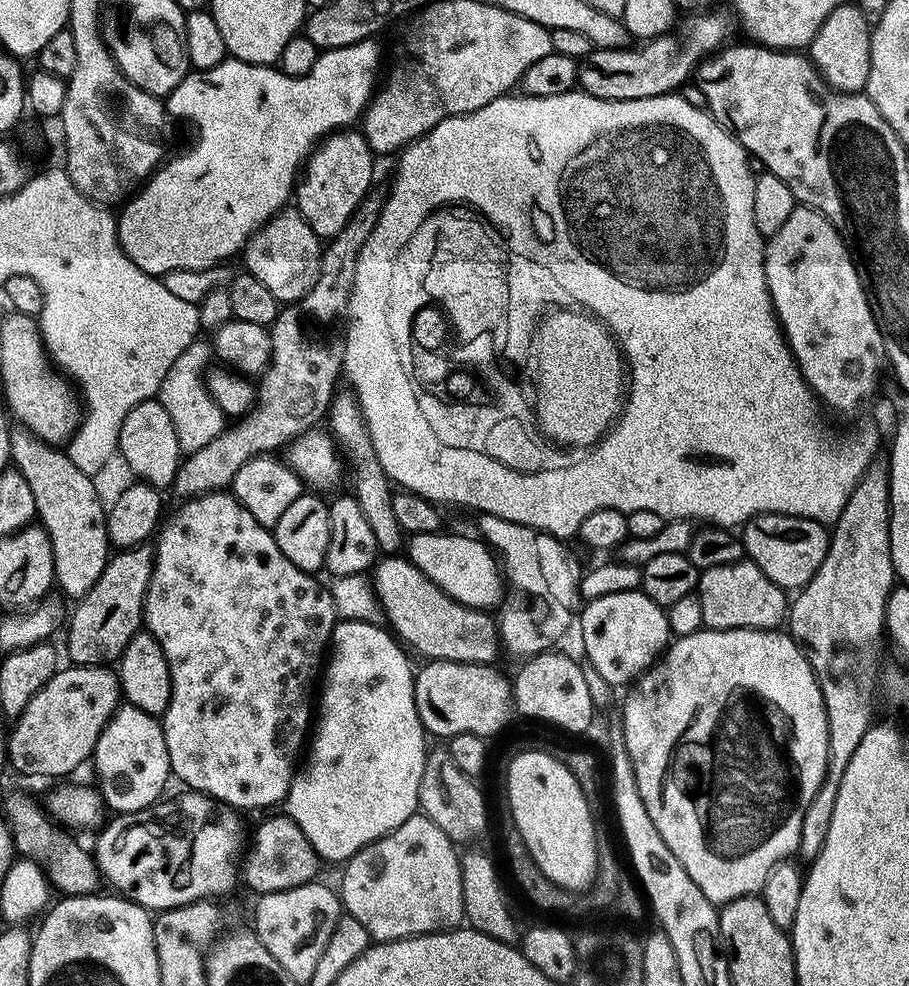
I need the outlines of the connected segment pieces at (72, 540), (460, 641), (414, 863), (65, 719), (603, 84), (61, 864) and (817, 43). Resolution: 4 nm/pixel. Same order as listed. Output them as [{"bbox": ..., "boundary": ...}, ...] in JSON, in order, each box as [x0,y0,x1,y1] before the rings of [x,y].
[{"bbox":[8,423,110,602],"boundary":[[[13,423],[8,433],[11,463],[33,490],[36,515],[53,546],[55,587],[60,587],[72,602],[78,602],[90,594],[90,586],[106,570],[110,555],[106,504],[100,501],[97,481],[78,470],[67,451],[40,440],[23,424]]]},{"bbox":[370,554,502,665],"boundary":[[[388,554],[377,559],[370,583],[376,594],[379,611],[388,619],[387,627],[413,653],[416,651],[418,655],[424,656],[420,658],[495,665],[496,659],[502,656],[502,645],[493,617],[487,611],[467,608],[465,604],[450,598],[403,555]]]},{"bbox":[338,814,465,942],"boundary":[[[423,814],[412,816],[406,822],[402,822],[402,826],[395,828],[390,834],[378,838],[372,844],[367,844],[362,850],[358,850],[358,854],[351,856],[343,865],[344,877],[340,880],[340,888],[338,887],[338,895],[343,911],[347,915],[358,918],[358,922],[362,922],[362,926],[366,926],[369,937],[376,942],[404,940],[407,936],[427,936],[429,932],[447,932],[461,927],[465,923],[464,903],[462,902],[462,874],[460,873],[461,857],[458,852],[456,856],[456,848],[457,845],[454,841],[431,818]]]},{"bbox":[8,666,122,778],"boundary":[[[64,666],[52,675],[50,682],[46,682],[46,686],[42,686],[34,694],[34,698],[30,698],[30,702],[26,702],[26,710],[22,710],[22,714],[15,717],[14,723],[11,725],[8,733],[8,762],[14,769],[17,768],[24,776],[60,776],[56,778],[68,778],[72,771],[75,770],[79,764],[84,764],[93,759],[96,743],[102,734],[102,730],[110,722],[110,718],[116,712],[116,709],[121,707],[122,693],[120,691],[120,677],[111,667],[108,666]]]},{"bbox":[578,10,734,100],"boundary":[[[697,10],[693,11],[691,14],[685,15],[683,19],[677,23],[674,34],[669,34],[666,36],[659,36],[656,40],[647,41],[643,46],[636,46],[640,48],[635,48],[635,46],[629,46],[626,48],[596,48],[592,55],[587,57],[586,62],[581,63],[578,68],[578,88],[579,91],[588,93],[589,96],[594,98],[602,98],[603,100],[637,100],[638,98],[650,98],[651,96],[667,96],[669,94],[675,93],[684,83],[691,81],[693,79],[694,73],[697,66],[700,64],[701,60],[712,55],[713,52],[717,51],[721,46],[727,45],[729,41],[733,39],[732,36],[732,20],[734,24],[734,16],[731,11],[728,12],[712,12],[713,10]]]},{"bbox":[3,792,102,896],"boundary":[[[8,792],[4,796],[3,819],[8,821],[12,831],[12,843],[21,857],[36,861],[46,870],[51,887],[64,896],[90,896],[101,887],[102,877],[96,866],[96,857],[80,844],[75,844],[68,836],[59,832],[61,829],[46,815],[24,792]]]},{"bbox":[810,2,871,94],"boundary":[[[841,2],[816,32],[810,45],[810,59],[829,88],[838,92],[860,94],[868,87],[871,45],[870,20],[868,24],[867,18],[854,5]]]}]

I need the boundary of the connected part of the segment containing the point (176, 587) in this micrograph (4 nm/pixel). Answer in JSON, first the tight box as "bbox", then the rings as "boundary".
{"bbox":[143,491,338,808],"boundary":[[[231,491],[206,492],[185,499],[181,504],[184,505],[169,520],[167,517],[163,521],[155,537],[157,540],[156,544],[154,543],[150,586],[146,590],[143,623],[143,627],[156,639],[158,646],[162,646],[162,654],[166,654],[166,662],[170,666],[172,701],[163,714],[162,723],[166,754],[172,767],[171,775],[175,779],[177,776],[184,783],[185,789],[210,796],[229,808],[268,808],[279,800],[281,803],[287,797],[288,787],[292,784],[294,769],[297,767],[296,755],[299,754],[300,747],[301,752],[305,747],[306,737],[309,735],[308,719],[311,716],[313,719],[314,716],[312,687],[315,684],[317,687],[318,677],[330,648],[332,628],[338,623],[336,604],[332,600],[331,591],[325,585],[323,588],[313,573],[298,570],[298,566],[294,566],[294,562],[290,562],[290,558],[286,558],[286,554],[278,550],[275,535],[269,529],[263,528],[258,518],[254,518],[254,514],[250,514],[250,510],[246,510],[246,506],[242,506],[242,502],[238,502],[238,498],[232,495]]]}

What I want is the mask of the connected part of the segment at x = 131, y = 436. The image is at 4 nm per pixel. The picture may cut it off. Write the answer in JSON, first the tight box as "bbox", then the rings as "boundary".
{"bbox":[118,400,182,489],"boundary":[[[143,400],[130,414],[126,414],[126,422],[122,422],[122,430],[118,434],[118,456],[133,472],[137,481],[151,484],[153,488],[167,489],[176,476],[182,459],[182,451],[175,433],[174,424],[159,400]]]}

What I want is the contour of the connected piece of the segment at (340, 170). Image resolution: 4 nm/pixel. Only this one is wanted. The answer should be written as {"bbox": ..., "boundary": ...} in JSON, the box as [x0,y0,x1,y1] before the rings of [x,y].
{"bbox":[294,128,374,240],"boundary":[[[354,128],[337,130],[319,141],[306,160],[304,175],[294,190],[294,204],[322,240],[332,239],[373,187],[374,154],[363,133]]]}

